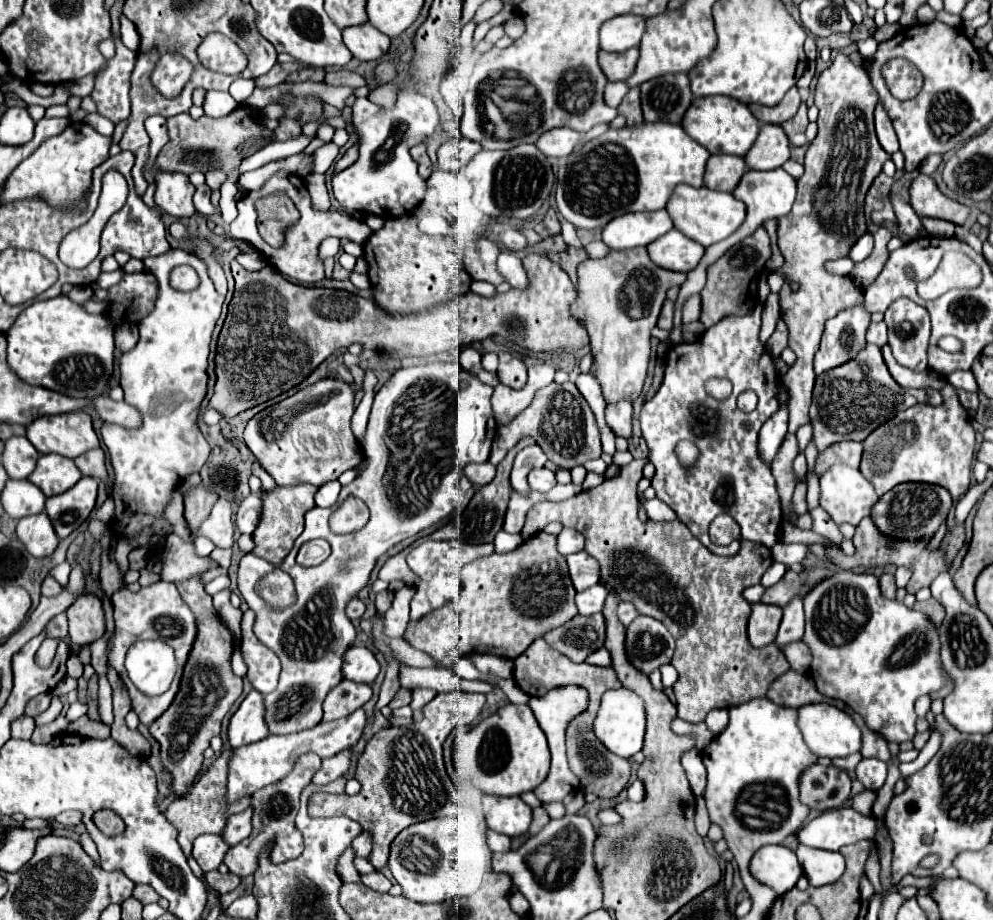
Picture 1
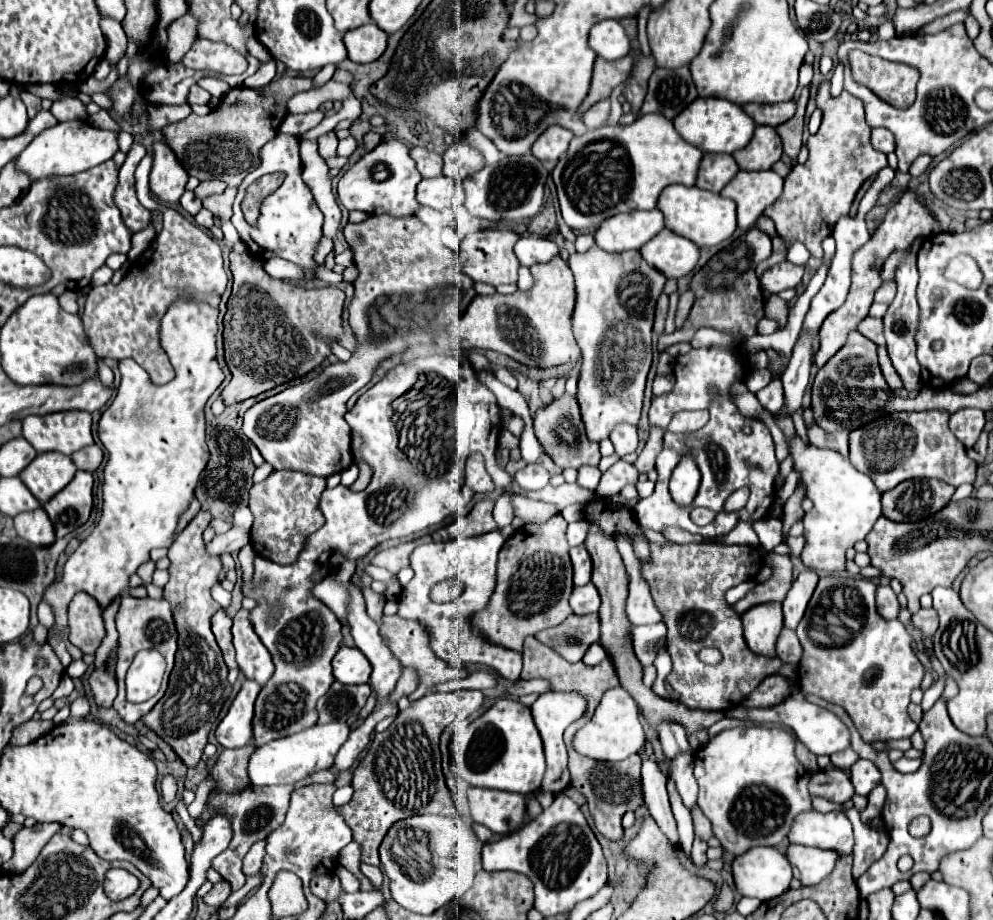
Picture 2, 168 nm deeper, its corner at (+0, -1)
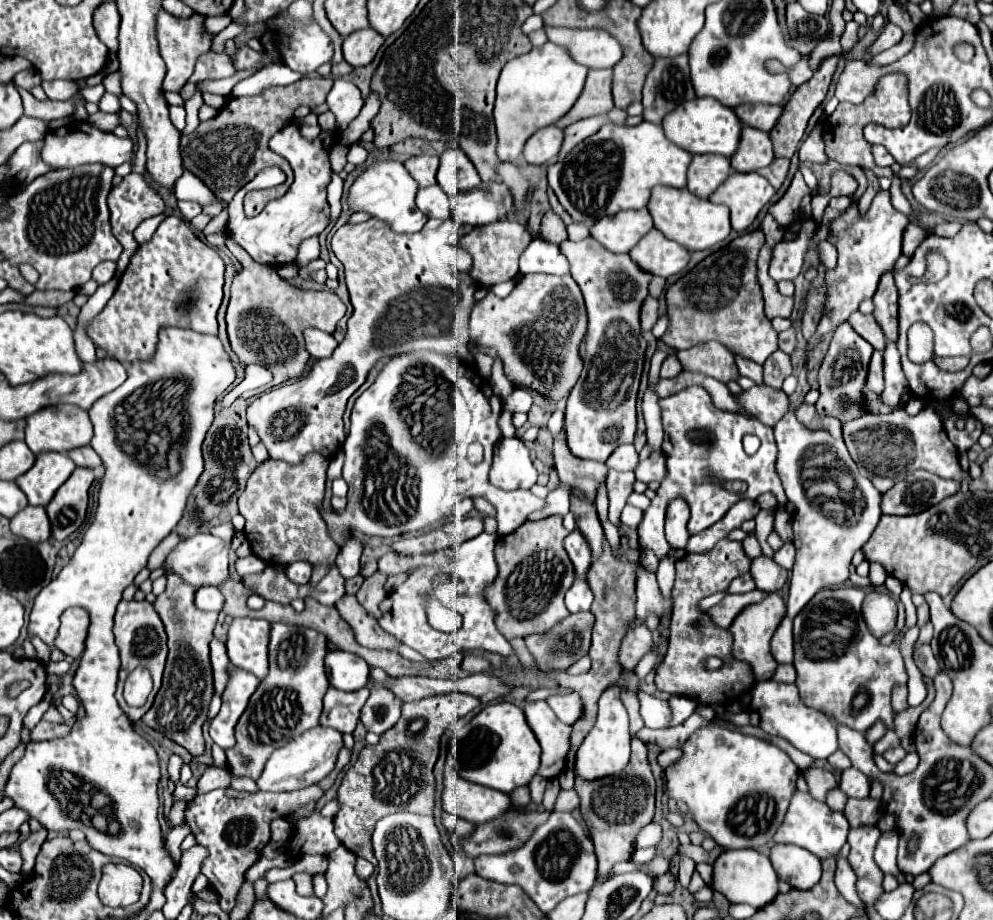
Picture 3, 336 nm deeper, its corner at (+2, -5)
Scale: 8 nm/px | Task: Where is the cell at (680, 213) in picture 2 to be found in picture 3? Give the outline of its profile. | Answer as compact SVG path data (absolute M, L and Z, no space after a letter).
M655 186L651 192L651 200L647 204L655 228L665 234L665 238L671 238L687 250L707 250L713 244L725 240L731 232L731 222L729 222L729 208L721 204L713 204L705 198L697 198L689 190L679 190L679 188L667 188L667 186Z

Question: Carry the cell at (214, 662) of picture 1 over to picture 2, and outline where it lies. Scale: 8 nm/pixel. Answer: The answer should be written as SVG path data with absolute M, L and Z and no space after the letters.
M199 512L169 546L169 582L163 588L163 598L173 606L173 620L179 636L177 654L163 698L143 718L143 722L157 736L173 746L185 766L197 766L201 760L209 730L217 722L221 706L231 694L231 684L227 682L227 666L211 632L211 616L221 608L211 598L211 586L219 582L217 576L221 572L221 560L209 558L205 554L203 530L209 526L209 522L209 512Z

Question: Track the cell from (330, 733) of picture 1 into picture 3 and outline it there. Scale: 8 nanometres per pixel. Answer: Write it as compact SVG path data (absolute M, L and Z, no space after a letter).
M315 726L315 728L307 730L305 734L297 736L295 740L287 742L285 746L277 748L269 756L269 760L265 762L265 768L263 768L261 776L257 778L259 790L285 792L285 790L299 790L299 788L305 788L305 786L321 782L327 774L333 772L335 762L337 762L337 754L339 754L341 746L343 746L341 732L337 732L333 728Z

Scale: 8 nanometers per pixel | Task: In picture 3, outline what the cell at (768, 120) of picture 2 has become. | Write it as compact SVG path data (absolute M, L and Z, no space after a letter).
M743 104L735 108L735 114L739 116L739 120L751 128L769 132L773 130L773 126L777 124L779 116L783 114L783 106L751 106L751 104Z

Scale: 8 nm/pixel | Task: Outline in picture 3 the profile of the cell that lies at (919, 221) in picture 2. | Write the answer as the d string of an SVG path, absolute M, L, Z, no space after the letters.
M879 192L871 204L871 210L865 216L859 216L857 204L851 204L851 208L833 222L829 240L831 244L835 244L839 258L837 258L837 268L827 272L827 292L831 294L831 302L827 302L827 314L823 314L823 318L819 320L815 334L807 340L809 348L815 348L825 334L833 332L839 324L847 322L847 318L853 312L857 312L863 300L873 298L879 278L887 270L891 270L897 258L901 256L903 232L907 224L909 218L891 206L889 192Z

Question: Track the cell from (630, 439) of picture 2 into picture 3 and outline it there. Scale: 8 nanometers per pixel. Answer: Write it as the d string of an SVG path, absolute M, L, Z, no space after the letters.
M621 444L607 458L607 466L619 472L633 472L637 466L637 452L633 444Z

